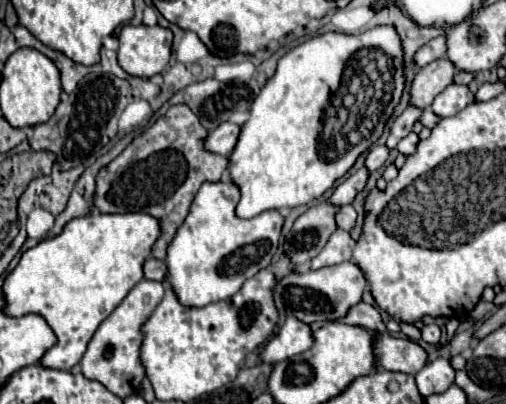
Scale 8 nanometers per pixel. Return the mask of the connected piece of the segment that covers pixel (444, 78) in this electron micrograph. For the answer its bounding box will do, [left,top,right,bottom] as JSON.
[410,58,456,108]

